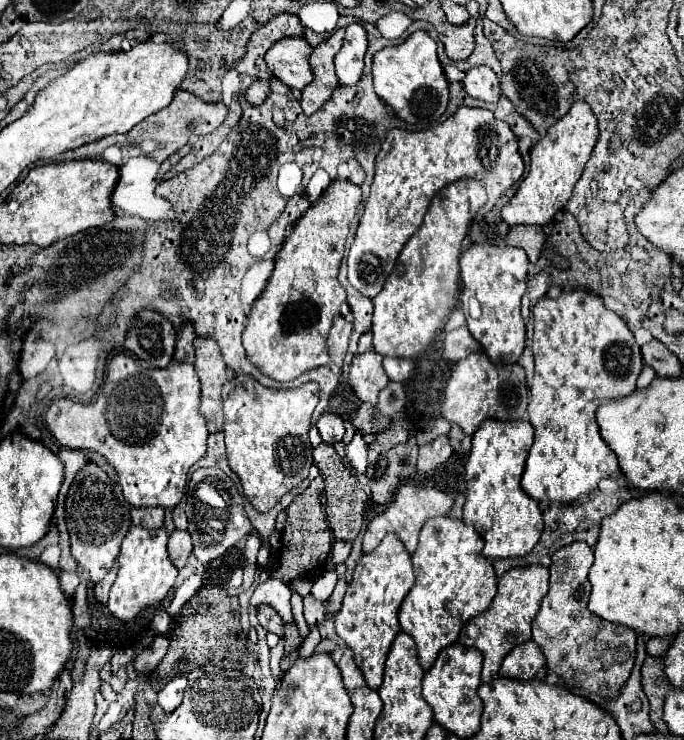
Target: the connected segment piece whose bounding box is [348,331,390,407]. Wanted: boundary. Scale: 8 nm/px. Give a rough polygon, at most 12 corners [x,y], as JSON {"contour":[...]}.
{"contour":[[372,333],[358,341],[348,383],[360,401],[376,407],[390,379]]}

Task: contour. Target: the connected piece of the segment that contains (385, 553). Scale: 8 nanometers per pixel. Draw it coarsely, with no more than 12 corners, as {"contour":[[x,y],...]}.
{"contour":[[394,533],[356,563],[336,633],[382,685],[414,579]]}

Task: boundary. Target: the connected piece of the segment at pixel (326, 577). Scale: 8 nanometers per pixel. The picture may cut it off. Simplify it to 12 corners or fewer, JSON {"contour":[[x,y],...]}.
{"contour":[[326,571],[312,585],[312,597],[326,601],[338,581],[334,571]]}

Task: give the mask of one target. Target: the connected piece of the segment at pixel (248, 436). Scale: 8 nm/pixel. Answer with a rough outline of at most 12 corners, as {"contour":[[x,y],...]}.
{"contour":[[318,385],[222,387],[226,457],[270,511],[308,477]]}

